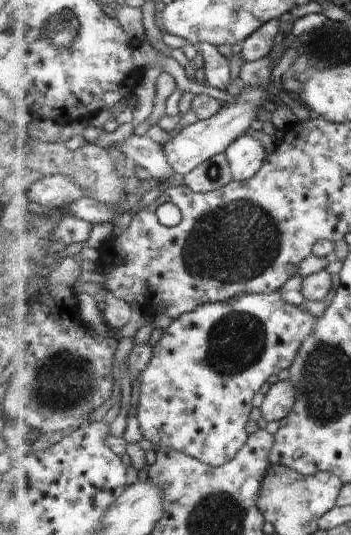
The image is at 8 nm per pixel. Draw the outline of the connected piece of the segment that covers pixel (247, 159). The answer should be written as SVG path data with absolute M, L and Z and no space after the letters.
M249 134L238 138L225 154L230 158L234 180L240 181L255 178L268 159L265 144Z

